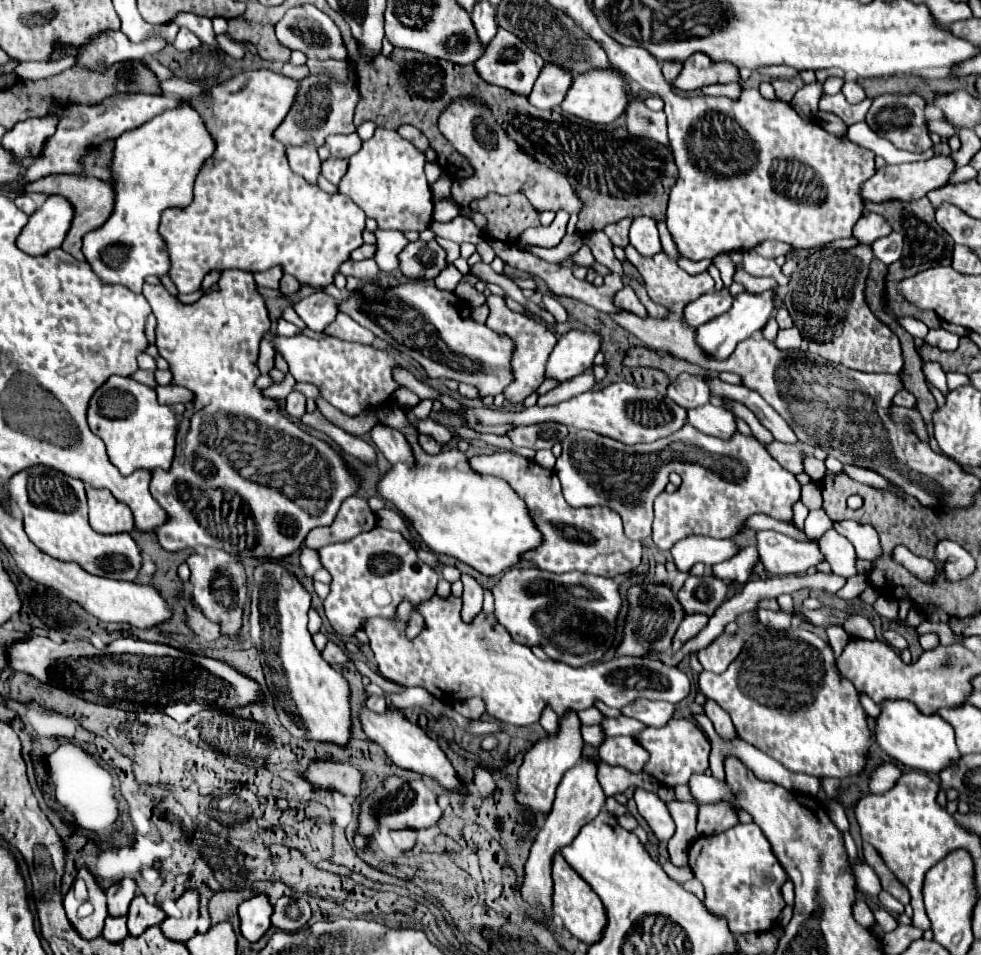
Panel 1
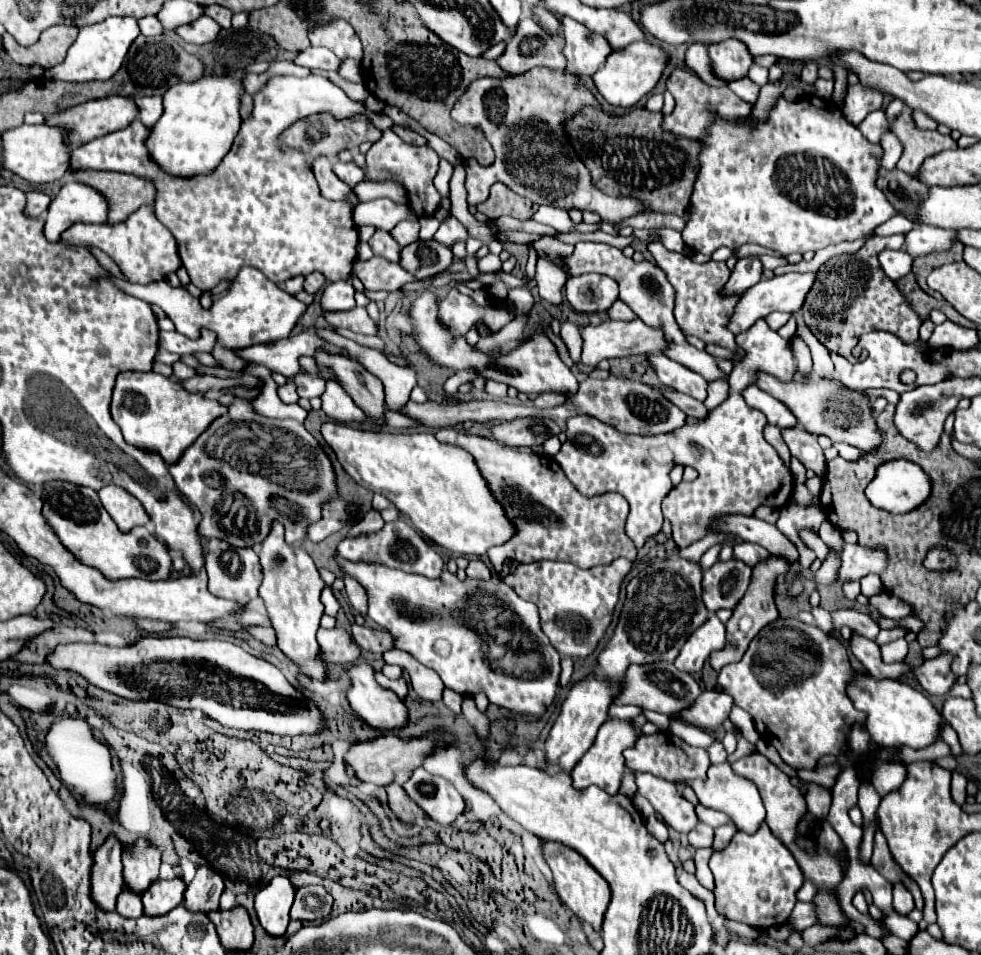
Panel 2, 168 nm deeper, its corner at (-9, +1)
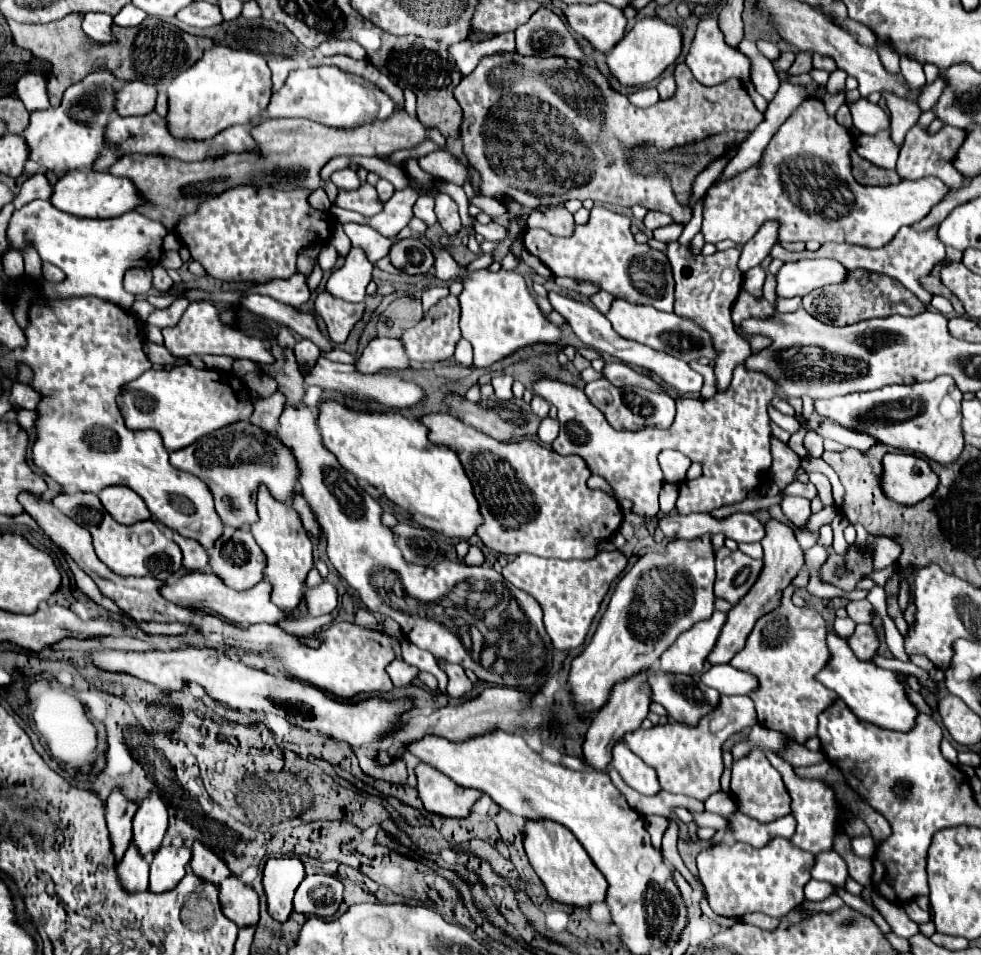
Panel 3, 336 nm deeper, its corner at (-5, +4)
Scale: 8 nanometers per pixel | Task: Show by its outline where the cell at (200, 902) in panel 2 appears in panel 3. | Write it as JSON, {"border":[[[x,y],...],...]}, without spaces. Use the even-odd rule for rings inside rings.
{"border":[[[201,841],[193,843],[193,857],[191,857],[191,867],[193,871],[207,881],[215,881],[221,883],[231,871],[227,867],[227,863],[207,845],[203,845]]]}

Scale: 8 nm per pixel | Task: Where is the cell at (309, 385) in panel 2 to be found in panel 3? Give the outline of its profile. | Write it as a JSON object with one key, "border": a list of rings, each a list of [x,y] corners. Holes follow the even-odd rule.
{"border":[[[301,339],[301,341],[297,341],[293,349],[295,349],[295,355],[297,355],[299,361],[309,361],[309,365],[299,365],[301,373],[307,371],[307,367],[311,367],[311,363],[315,361],[315,357],[321,355],[321,353],[319,353],[319,347],[317,347],[313,341],[309,341],[309,339]]]}

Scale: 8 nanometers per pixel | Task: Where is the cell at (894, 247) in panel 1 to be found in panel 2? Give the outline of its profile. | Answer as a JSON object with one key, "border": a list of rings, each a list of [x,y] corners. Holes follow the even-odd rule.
{"border":[[[915,226],[905,234],[903,250],[909,256],[923,256],[931,252],[949,250],[955,242],[955,230],[939,230],[933,226]]]}

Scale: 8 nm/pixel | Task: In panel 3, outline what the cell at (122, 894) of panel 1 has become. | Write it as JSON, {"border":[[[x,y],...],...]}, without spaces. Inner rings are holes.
{"border":[[[149,791],[133,819],[133,841],[139,843],[139,851],[143,851],[145,857],[157,851],[157,847],[163,841],[165,829],[167,829],[167,805],[157,791]]]}

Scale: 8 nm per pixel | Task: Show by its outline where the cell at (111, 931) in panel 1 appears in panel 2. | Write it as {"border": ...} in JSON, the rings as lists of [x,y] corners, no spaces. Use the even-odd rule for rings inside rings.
{"border":[[[123,888],[123,892],[117,898],[117,914],[123,916],[123,918],[141,918],[143,916],[141,896]]]}

